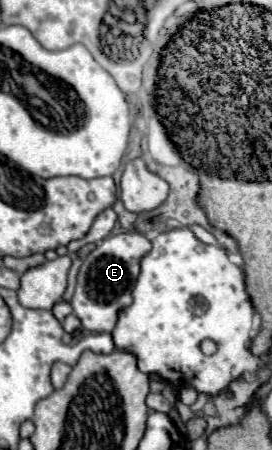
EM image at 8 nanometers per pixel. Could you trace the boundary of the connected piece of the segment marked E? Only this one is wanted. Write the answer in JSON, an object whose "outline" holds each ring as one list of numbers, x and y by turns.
{"outline":[[117,233,103,239,81,263,79,275,77,275,77,287,75,295,71,299,73,313,79,317,81,325,89,331,97,333,111,333,113,325,117,323,117,317,121,309,129,307,129,301,133,301,133,285,137,283,139,271,141,271,141,257,149,253,151,241,143,233]]}

